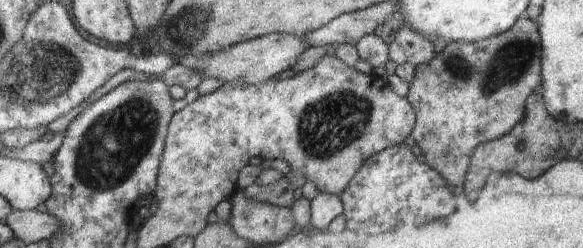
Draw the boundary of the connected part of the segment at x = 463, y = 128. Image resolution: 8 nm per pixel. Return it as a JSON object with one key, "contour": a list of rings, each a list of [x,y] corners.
{"contour":[[[521,17],[511,31],[491,39],[470,43],[448,42],[431,63],[415,68],[414,79],[410,82],[410,92],[406,96],[415,110],[412,138],[422,155],[426,157],[426,163],[443,177],[452,194],[466,198],[467,181],[464,180],[464,176],[468,172],[472,150],[481,143],[507,135],[516,124],[524,120],[527,100],[540,84],[540,58],[543,58],[543,50],[540,48],[538,28],[534,22]]]}

